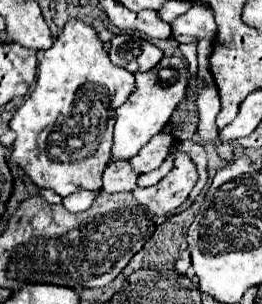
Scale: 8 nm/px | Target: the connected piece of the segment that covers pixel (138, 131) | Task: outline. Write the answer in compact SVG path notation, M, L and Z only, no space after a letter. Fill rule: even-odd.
M176 56L162 58L156 64L156 68L152 68L150 72L136 72L136 90L116 110L114 144L112 144L110 162L130 160L132 156L136 156L138 150L146 146L148 140L168 124L174 108L182 102L186 94L186 86L188 86L186 64L182 58L176 58Z

